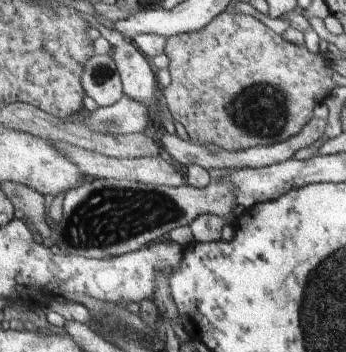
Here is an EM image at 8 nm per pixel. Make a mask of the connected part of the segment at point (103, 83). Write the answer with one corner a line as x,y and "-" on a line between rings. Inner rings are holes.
109,54
94,55
85,62
81,78
85,94
99,107
107,107
122,98
121,73

